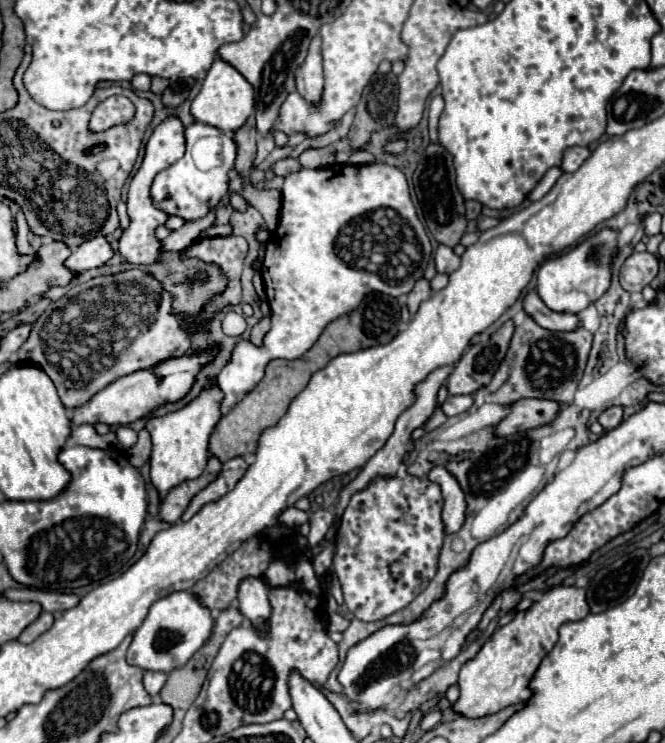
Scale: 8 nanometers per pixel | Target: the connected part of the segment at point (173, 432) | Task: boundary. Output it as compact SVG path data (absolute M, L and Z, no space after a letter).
M211 378L209 386L199 392L197 398L193 398L183 408L169 412L165 416L147 414L147 430L153 438L153 454L151 454L151 480L155 488L159 490L159 496L167 492L167 488L173 488L175 484L181 484L183 480L193 480L201 476L203 468L207 466L207 440L219 422L221 416L221 402L223 392L217 386L217 380Z

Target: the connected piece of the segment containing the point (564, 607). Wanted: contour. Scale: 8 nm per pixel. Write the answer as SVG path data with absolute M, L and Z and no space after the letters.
M555 586L547 590L541 600L533 602L529 610L521 610L515 618L499 628L479 650L479 654L469 660L459 674L461 698L453 708L467 716L479 718L491 712L499 712L511 704L527 702L531 698L531 678L539 668L541 660L551 652L557 642L557 630L569 620L583 620L589 614L589 604L585 598L585 588L577 586Z

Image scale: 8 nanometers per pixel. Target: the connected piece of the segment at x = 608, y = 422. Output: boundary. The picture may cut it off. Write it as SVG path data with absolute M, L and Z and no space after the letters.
M611 406L607 408L601 416L599 416L599 424L605 428L605 430L611 430L615 426L619 426L623 422L623 408L619 406Z

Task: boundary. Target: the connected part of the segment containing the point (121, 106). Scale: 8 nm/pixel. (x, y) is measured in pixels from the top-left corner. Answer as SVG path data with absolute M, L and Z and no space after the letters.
M111 96L95 108L95 112L89 120L89 130L91 132L105 132L113 126L129 124L133 120L133 116L135 116L135 106L129 98Z

